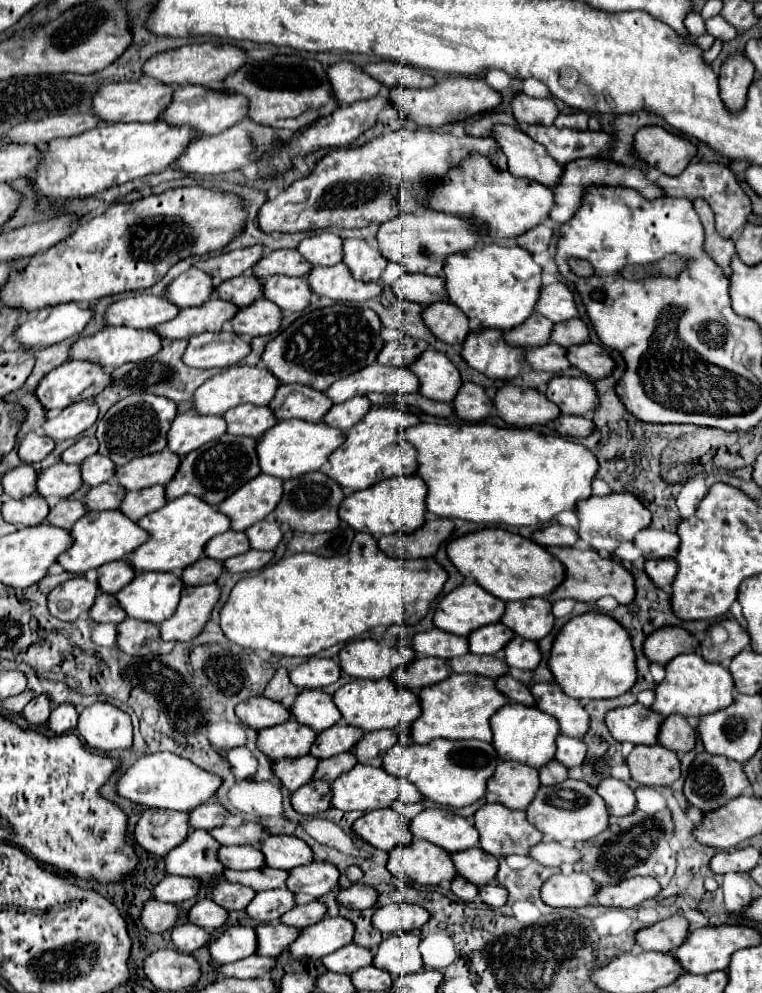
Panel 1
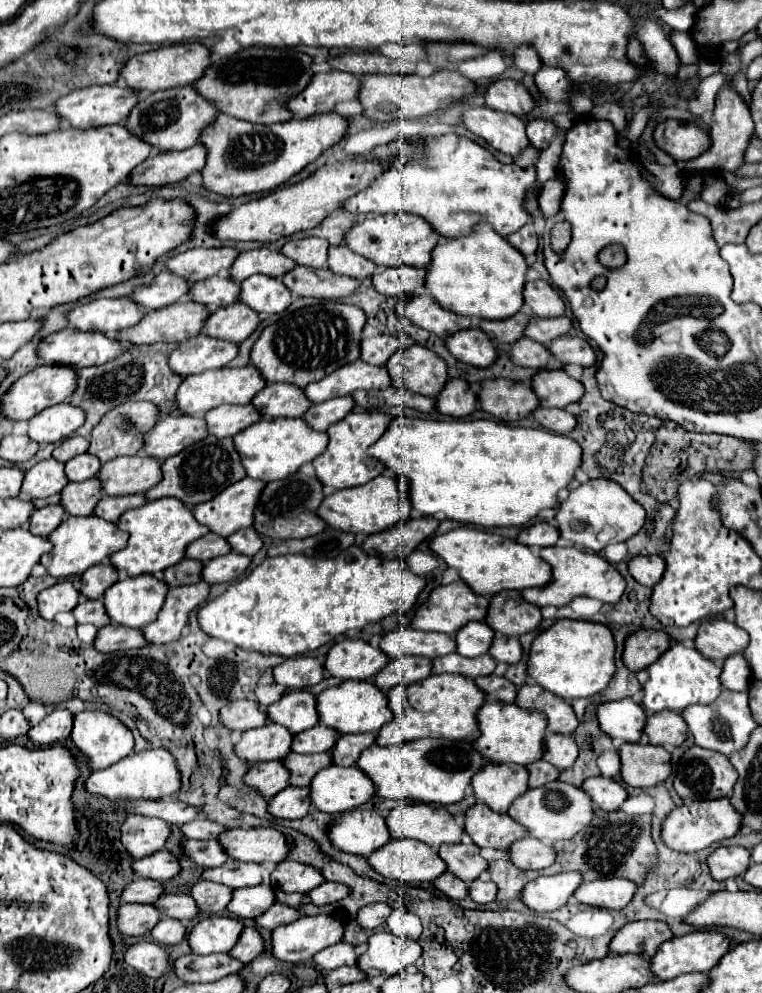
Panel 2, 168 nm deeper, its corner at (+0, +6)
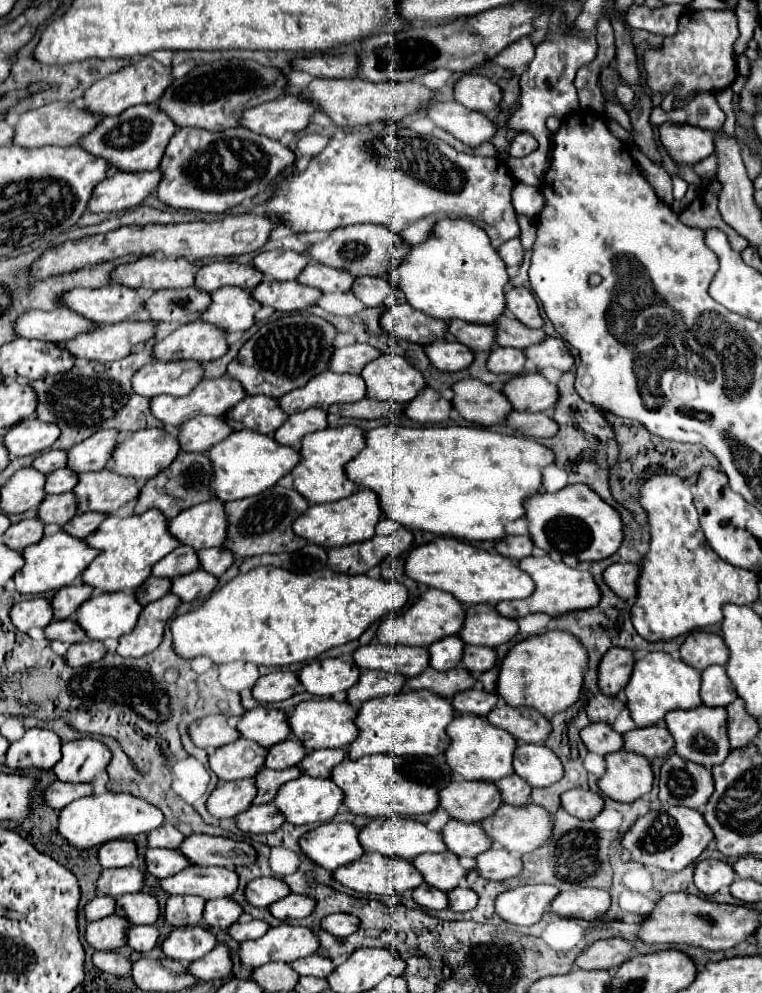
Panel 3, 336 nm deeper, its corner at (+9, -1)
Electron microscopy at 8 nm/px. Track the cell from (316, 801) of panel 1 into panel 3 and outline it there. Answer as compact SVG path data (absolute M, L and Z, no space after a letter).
M261 804L261 806L249 806L245 812L235 816L235 826L243 832L251 834L265 834L275 832L283 824L283 816L273 804Z

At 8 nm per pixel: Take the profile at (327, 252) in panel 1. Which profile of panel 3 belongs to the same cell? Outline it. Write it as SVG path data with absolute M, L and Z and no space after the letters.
M271 250L271 252L259 252L253 258L253 266L275 280L287 282L295 280L301 274L301 270L307 266L307 258L303 254L289 250Z

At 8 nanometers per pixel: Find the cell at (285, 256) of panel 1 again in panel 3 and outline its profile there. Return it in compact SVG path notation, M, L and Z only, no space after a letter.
M211 262L201 266L195 274L195 288L203 292L215 292L223 286L239 286L243 290L255 288L263 280L263 274L251 264L237 262Z

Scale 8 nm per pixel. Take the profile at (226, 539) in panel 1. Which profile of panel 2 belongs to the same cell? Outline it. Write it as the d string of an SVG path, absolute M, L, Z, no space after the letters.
M208 533L208 535L192 541L192 547L188 547L186 557L210 561L210 559L214 559L218 555L226 555L230 551L232 551L232 547L228 547L228 539L220 539L220 535Z

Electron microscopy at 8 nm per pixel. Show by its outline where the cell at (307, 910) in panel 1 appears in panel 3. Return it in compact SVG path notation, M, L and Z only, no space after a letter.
M241 920L235 922L233 926L229 926L229 936L237 942L245 942L245 940L255 940L259 936L263 936L269 930L269 924L263 920Z

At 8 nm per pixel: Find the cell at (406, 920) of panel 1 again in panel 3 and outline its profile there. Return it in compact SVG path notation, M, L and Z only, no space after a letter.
M329 914L319 922L319 926L337 938L345 938L359 928L359 920L355 920L353 914Z

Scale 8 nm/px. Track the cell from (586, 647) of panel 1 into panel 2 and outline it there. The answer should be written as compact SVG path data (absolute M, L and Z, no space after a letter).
M560 619L546 631L542 631L530 649L528 675L554 695L572 701L576 697L592 697L608 687L612 675L616 675L616 641L612 631L602 623Z

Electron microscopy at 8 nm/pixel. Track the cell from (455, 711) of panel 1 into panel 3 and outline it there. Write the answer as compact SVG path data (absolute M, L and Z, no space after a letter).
M427 690L399 692L367 700L361 704L355 716L359 736L347 748L347 758L357 760L367 754L391 754L391 756L435 756L443 754L449 736L445 734L447 724L453 720L453 706L447 698L441 698Z

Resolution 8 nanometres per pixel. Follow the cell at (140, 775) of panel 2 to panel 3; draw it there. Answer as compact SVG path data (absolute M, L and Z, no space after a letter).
M55 780L49 788L43 790L43 800L49 808L61 810L69 802L89 796L89 794L91 794L91 784L67 784L67 782Z

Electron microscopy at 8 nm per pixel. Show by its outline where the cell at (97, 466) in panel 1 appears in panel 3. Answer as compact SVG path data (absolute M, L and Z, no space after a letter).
M59 468L51 472L45 480L45 494L63 494L71 492L77 484L77 474L69 468Z

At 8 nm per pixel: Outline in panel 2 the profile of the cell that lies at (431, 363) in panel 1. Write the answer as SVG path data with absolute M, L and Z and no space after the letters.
M410 345L386 363L396 383L408 391L434 397L448 381L448 365L424 345Z

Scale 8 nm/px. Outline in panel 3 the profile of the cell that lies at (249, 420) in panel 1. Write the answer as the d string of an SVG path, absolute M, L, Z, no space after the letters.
M195 416L179 426L179 446L183 452L205 452L217 442L225 440L233 430L223 418Z

